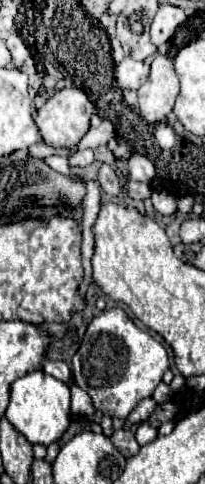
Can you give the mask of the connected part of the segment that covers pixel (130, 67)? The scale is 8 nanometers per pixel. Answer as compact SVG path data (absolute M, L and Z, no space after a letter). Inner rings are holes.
M125 57L115 69L117 85L123 91L125 89L137 91L147 81L147 75L149 75L149 65L143 63L143 61L135 61L131 57Z

